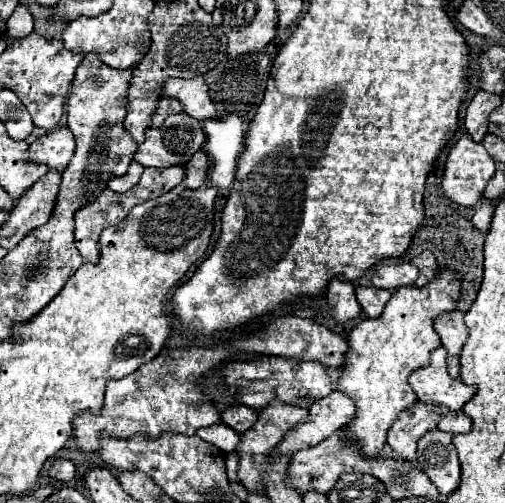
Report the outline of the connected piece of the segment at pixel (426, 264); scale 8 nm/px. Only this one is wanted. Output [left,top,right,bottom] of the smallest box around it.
[410,250,438,286]

